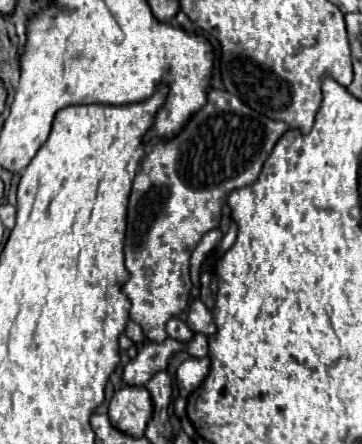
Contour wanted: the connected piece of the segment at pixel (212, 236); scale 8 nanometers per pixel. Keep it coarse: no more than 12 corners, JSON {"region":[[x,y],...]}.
{"region":[[219,228],[207,232],[193,250],[191,282],[199,284],[205,256],[221,242]]}

